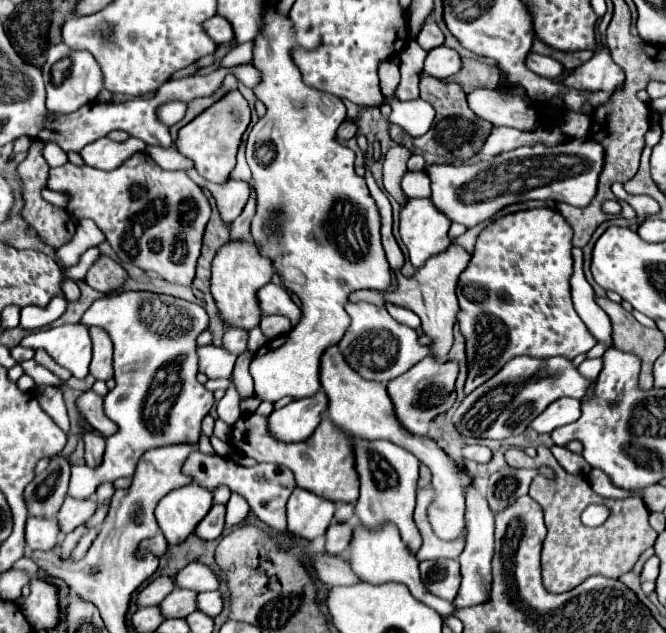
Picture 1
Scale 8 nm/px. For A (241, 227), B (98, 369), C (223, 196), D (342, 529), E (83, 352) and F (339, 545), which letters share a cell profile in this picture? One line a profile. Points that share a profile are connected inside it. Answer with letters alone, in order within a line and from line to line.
A
B
C
D F
E

